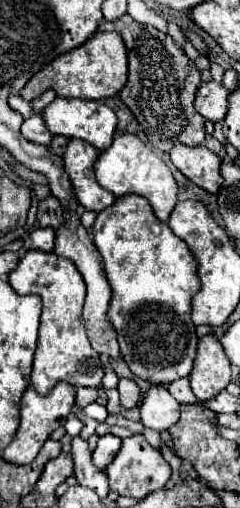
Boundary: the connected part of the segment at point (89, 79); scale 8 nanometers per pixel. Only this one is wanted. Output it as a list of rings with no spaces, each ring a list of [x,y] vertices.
[[[96,33],[84,45],[80,45],[80,49],[74,49],[72,53],[64,53],[56,57],[56,61],[48,63],[40,73],[36,73],[26,83],[20,95],[32,101],[40,97],[44,91],[54,89],[56,95],[60,97],[108,99],[120,93],[120,89],[126,85],[126,73],[128,73],[128,59],[124,49],[124,39],[118,33]]]

